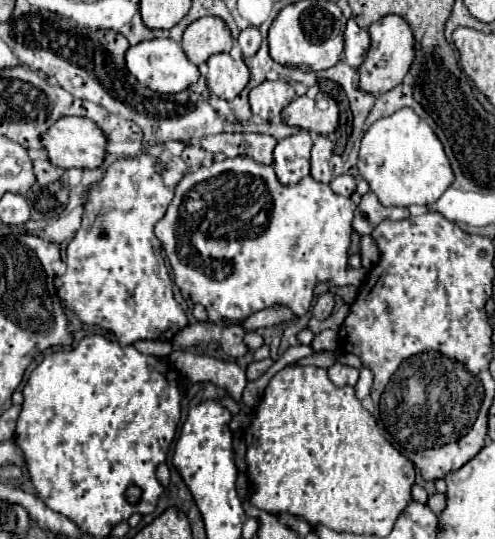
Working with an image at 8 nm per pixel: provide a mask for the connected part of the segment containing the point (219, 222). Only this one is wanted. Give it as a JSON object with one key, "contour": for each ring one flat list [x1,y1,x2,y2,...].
{"contour":[[237,156,201,166,191,174,187,172,175,188,175,198,167,214,157,222,155,236,161,240,169,258,175,284,181,292,189,294,193,302,205,306,209,322,241,322,277,302,289,306,295,316,305,316,313,302,317,282,357,288,365,282,368,275,365,268,349,269,347,250,351,246,355,208,349,198,335,194,329,184,317,182,311,176,295,186,283,186,273,166]]}

